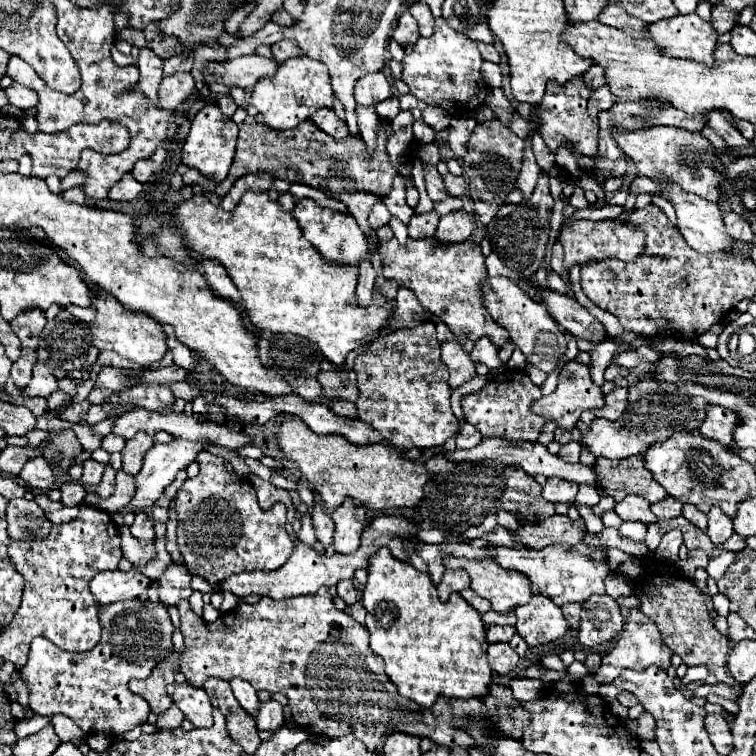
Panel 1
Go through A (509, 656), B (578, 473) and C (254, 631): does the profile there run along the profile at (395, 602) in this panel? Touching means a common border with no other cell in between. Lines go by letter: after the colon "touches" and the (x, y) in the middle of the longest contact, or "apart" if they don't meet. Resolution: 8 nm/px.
A: touches (487, 658)
B: apart
C: touches (386, 672)

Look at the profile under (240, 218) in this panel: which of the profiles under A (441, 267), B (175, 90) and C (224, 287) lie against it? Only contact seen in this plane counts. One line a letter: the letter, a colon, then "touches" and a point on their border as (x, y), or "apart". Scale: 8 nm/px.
A: touches (394, 281)
B: apart
C: touches (228, 275)

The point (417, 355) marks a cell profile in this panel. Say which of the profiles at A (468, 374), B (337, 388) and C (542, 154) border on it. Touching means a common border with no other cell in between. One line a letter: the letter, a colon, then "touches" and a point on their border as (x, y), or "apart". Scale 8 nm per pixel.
A: touches (446, 367)
B: touches (357, 384)
C: apart

